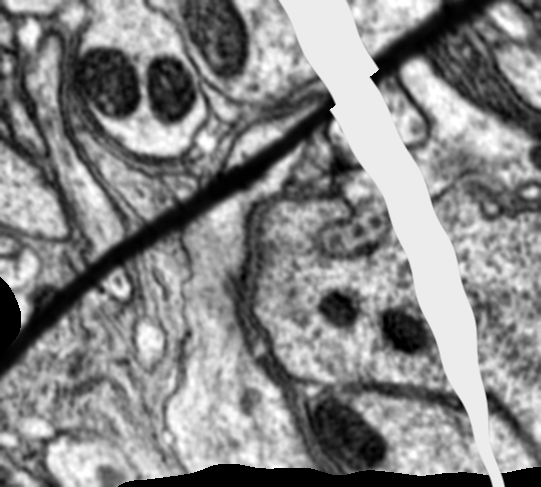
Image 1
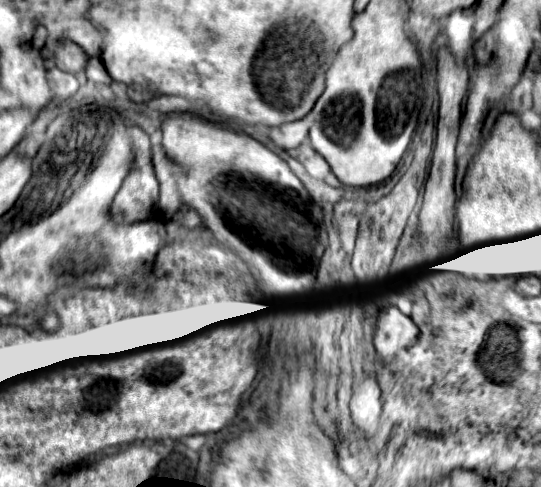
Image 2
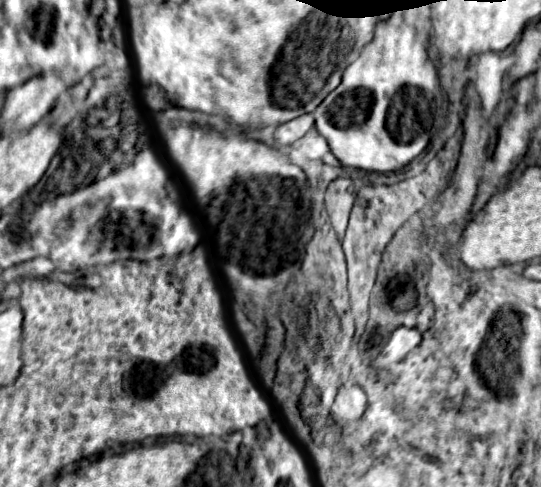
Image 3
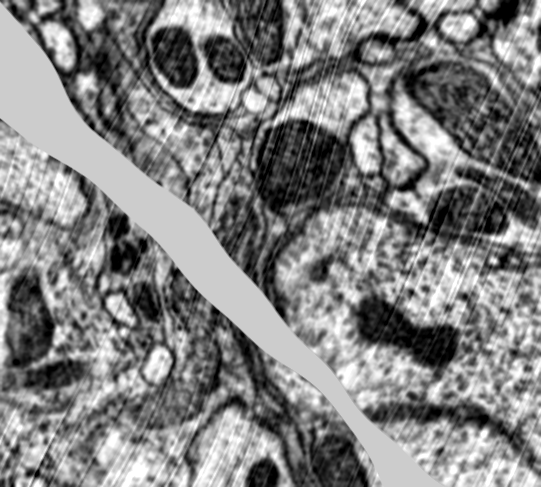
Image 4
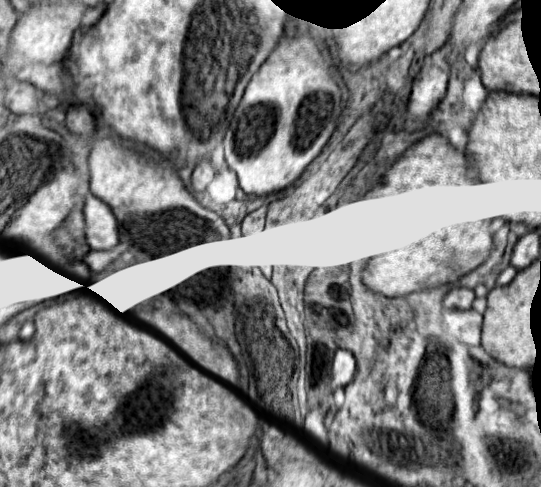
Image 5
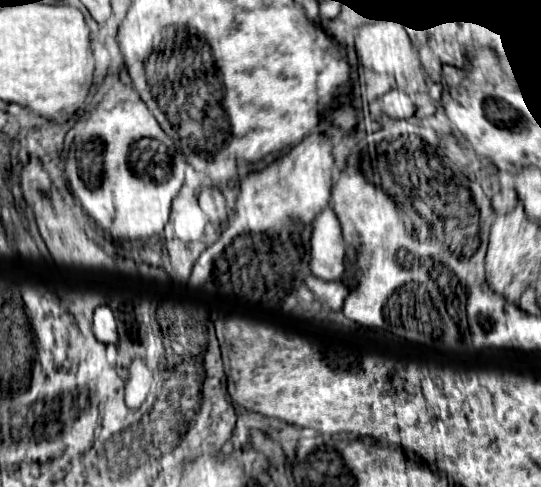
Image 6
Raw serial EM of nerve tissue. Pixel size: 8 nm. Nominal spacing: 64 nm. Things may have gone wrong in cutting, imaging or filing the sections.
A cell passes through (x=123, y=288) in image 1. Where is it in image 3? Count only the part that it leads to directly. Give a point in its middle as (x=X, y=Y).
(x=402, y=342)

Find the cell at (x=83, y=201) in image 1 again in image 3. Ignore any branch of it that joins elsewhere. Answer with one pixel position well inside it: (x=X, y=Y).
(x=467, y=180)

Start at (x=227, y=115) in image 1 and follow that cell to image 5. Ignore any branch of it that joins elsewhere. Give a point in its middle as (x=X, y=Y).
(x=203, y=174)

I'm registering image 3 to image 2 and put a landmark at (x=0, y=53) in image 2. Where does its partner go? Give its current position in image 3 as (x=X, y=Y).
(x=57, y=13)

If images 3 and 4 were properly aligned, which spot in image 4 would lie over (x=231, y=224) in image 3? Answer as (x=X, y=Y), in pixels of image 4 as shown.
(x=310, y=165)

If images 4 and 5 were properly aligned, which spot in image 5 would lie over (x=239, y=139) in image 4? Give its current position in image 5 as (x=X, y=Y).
(x=244, y=223)

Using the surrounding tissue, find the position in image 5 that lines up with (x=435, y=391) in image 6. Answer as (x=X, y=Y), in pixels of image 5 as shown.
(x=30, y=460)

